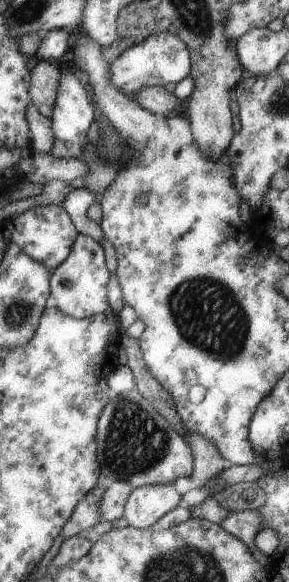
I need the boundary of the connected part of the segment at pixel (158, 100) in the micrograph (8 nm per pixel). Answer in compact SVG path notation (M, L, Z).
M143 86L133 98L143 110L149 110L157 116L183 113L186 103L179 100L175 94L167 92L164 87Z

